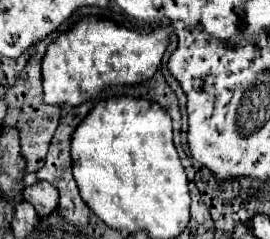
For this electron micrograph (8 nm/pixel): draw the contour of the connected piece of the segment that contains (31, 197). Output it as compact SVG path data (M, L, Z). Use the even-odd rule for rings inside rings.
M35 182L33 186L25 188L23 198L35 206L39 218L49 216L59 204L59 192L49 182Z

